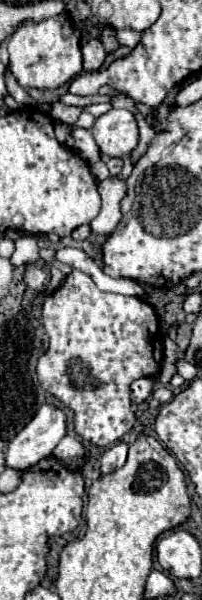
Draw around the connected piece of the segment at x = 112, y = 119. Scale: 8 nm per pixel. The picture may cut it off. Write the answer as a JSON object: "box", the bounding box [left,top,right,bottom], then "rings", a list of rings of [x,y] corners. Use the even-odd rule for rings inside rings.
{"box":[91,108,139,156],"rings":[[[111,108],[107,114],[95,120],[91,128],[93,138],[105,156],[127,156],[139,142],[139,130],[135,116],[129,110]]]}

